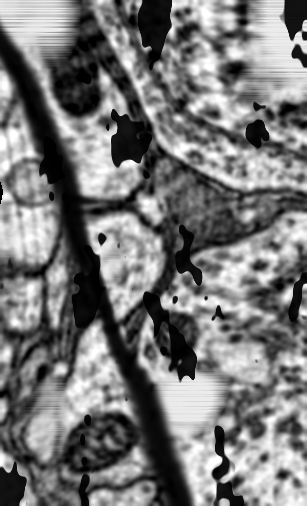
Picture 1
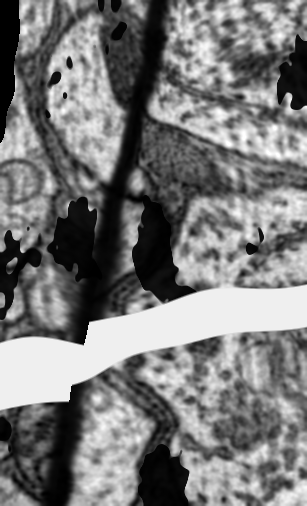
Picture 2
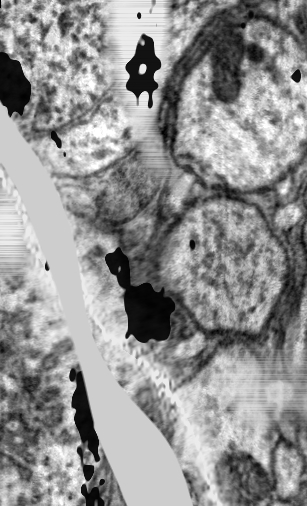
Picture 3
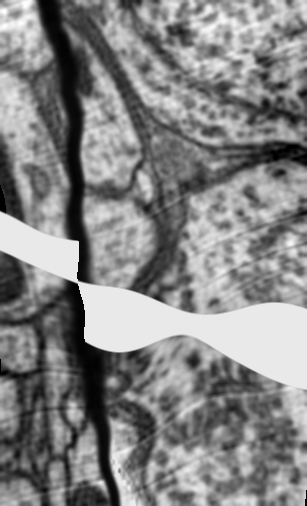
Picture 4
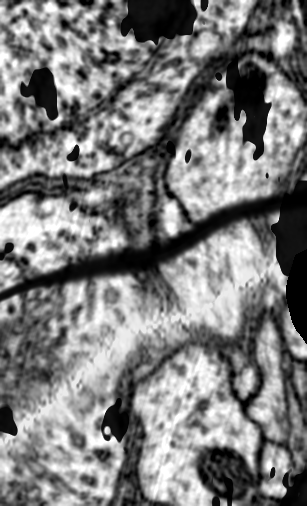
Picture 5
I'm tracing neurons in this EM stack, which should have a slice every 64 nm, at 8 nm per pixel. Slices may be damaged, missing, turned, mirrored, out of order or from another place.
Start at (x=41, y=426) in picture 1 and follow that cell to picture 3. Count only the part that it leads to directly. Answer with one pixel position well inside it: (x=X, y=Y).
(x=289, y=465)

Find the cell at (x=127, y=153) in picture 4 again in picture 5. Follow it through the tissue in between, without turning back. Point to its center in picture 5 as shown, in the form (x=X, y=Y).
(x=234, y=150)

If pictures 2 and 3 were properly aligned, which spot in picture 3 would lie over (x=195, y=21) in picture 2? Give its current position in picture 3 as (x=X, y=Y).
(x=79, y=35)

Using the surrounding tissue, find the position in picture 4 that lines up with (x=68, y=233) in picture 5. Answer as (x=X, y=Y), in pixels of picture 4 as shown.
(x=236, y=191)

